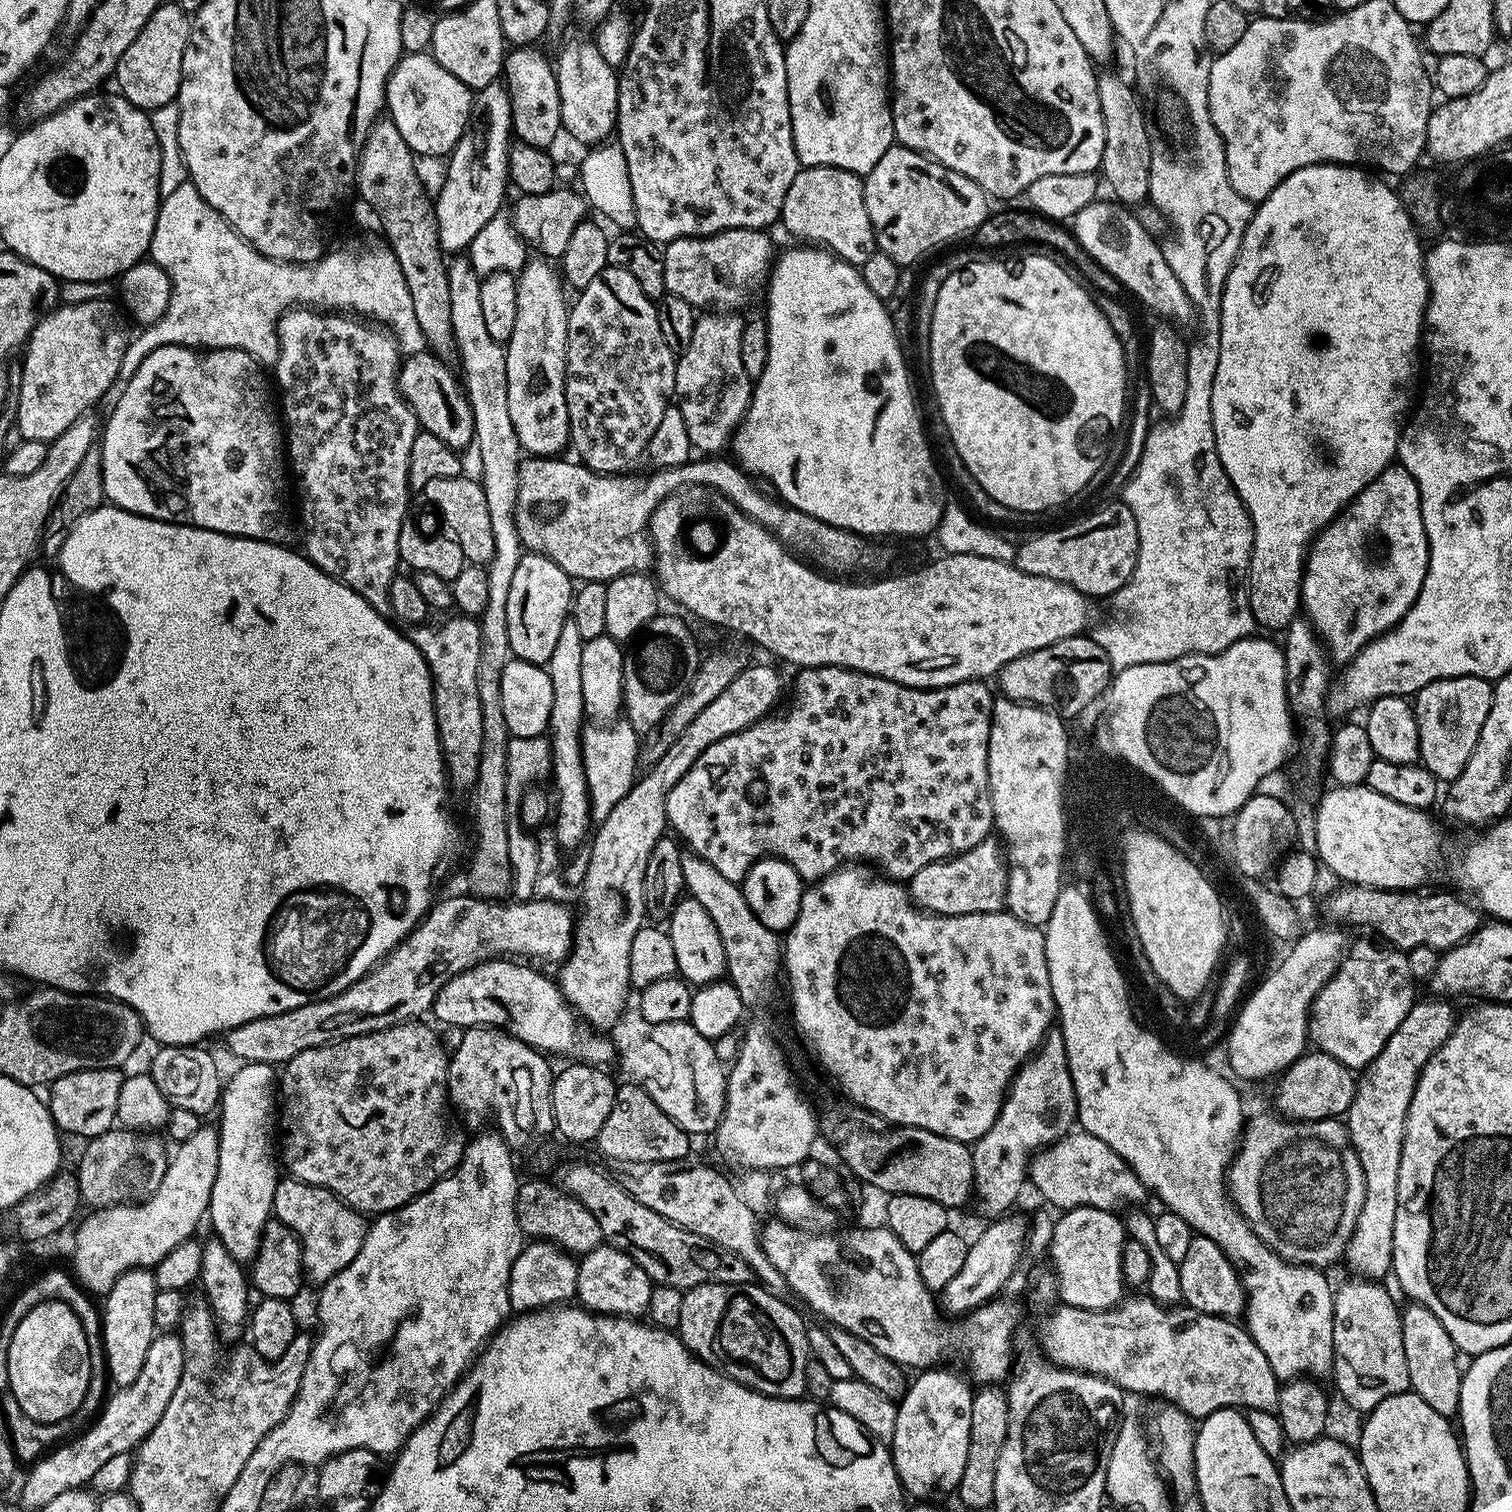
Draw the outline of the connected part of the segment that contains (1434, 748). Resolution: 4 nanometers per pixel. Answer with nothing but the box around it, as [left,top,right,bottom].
[1414,676,1493,782]

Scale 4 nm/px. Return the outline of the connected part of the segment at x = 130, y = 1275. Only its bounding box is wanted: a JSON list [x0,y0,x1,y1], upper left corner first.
[102,1268,158,1389]

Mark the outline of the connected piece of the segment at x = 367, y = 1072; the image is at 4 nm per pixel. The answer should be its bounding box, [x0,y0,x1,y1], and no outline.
[278,1022,466,1214]

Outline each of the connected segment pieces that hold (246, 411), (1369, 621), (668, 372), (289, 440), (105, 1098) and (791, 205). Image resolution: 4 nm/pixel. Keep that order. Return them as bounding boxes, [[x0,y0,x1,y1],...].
[[99,346,292,542],[1300,466,1428,666],[564,266,677,473],[274,306,418,613],[47,1068,125,1138],[780,167,878,264]]

